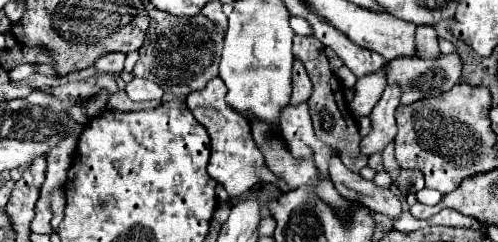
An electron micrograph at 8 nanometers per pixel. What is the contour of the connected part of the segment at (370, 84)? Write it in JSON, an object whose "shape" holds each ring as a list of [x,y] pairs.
{"shape":[[[382,67],[380,71],[366,75],[360,79],[360,83],[356,81],[354,85],[355,95],[354,101],[349,104],[349,110],[355,118],[358,115],[368,115],[380,99],[384,87],[387,86],[386,69]]]}

